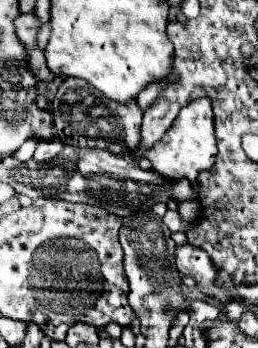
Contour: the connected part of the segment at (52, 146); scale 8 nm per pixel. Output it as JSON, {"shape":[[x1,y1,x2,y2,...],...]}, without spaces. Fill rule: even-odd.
{"shape":[[51,139,51,141,47,141,47,143,39,143,37,145,37,151,35,151,35,159,37,161,49,161,49,159,53,159,59,151,61,151,61,139]]}

